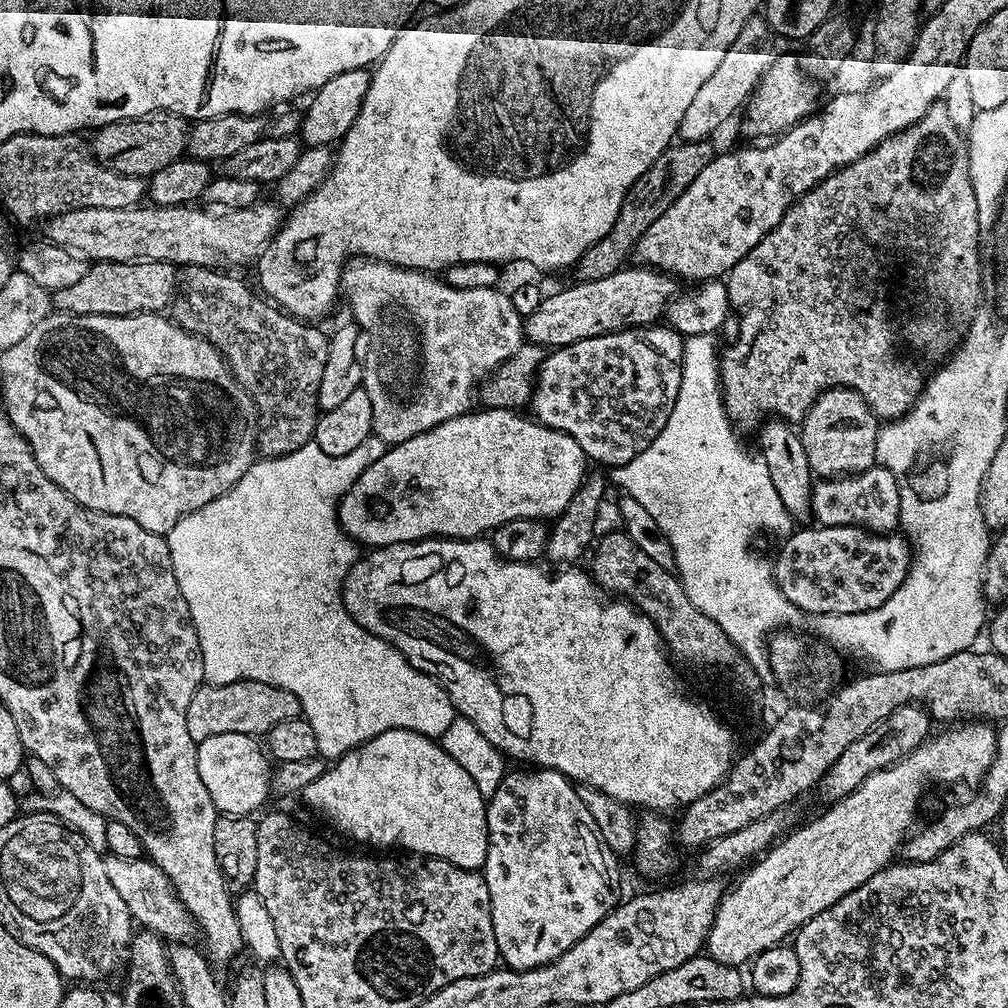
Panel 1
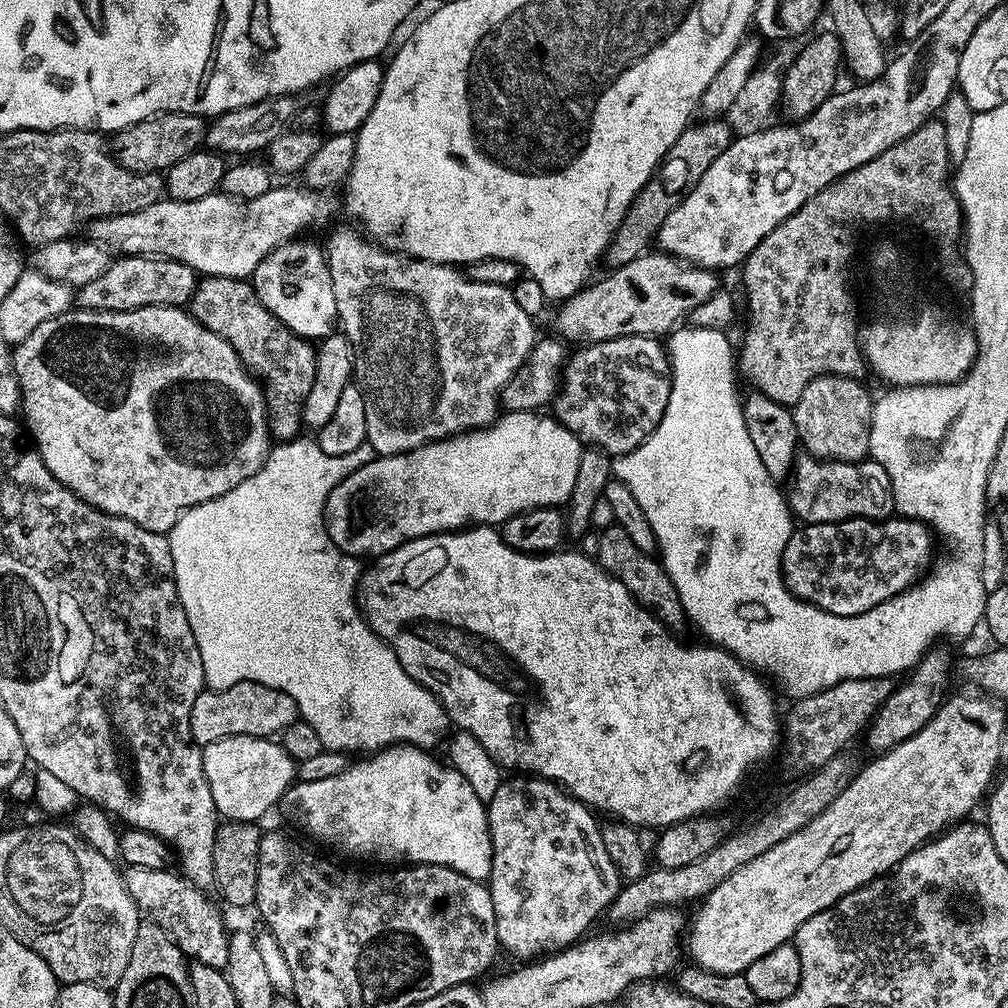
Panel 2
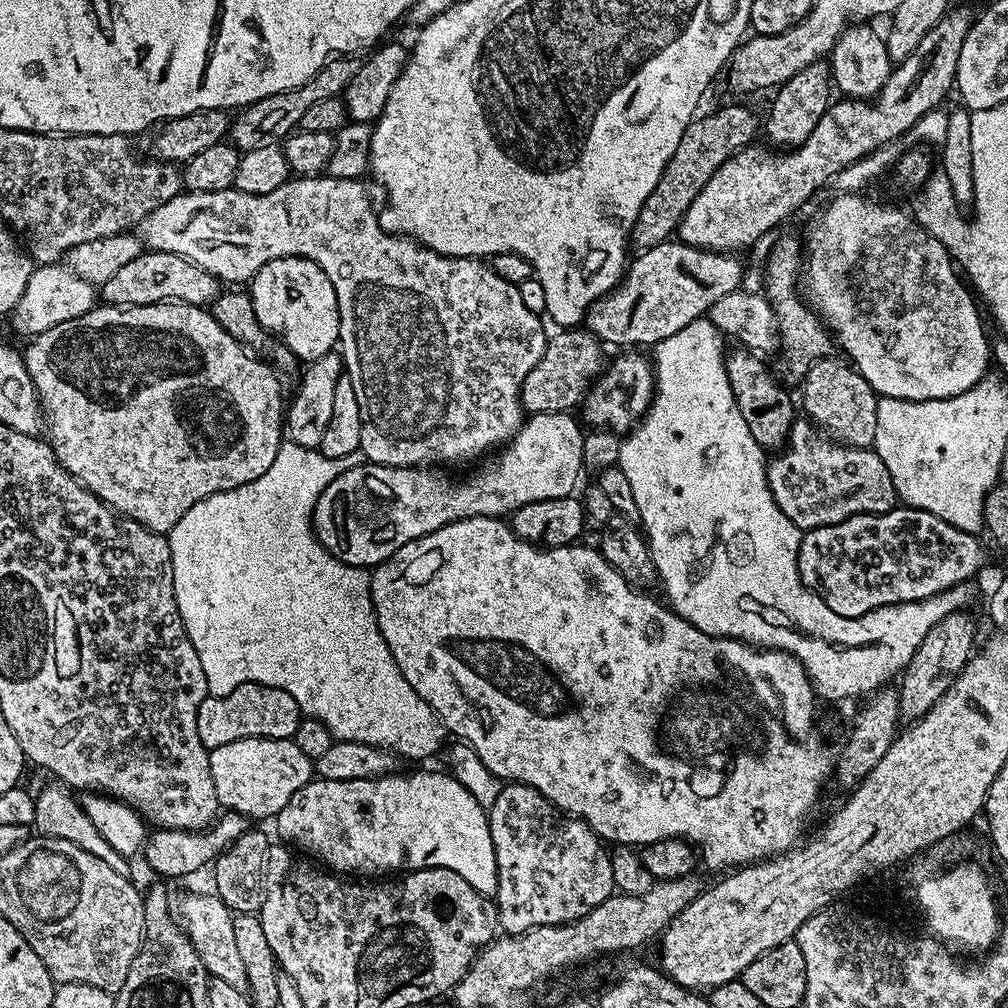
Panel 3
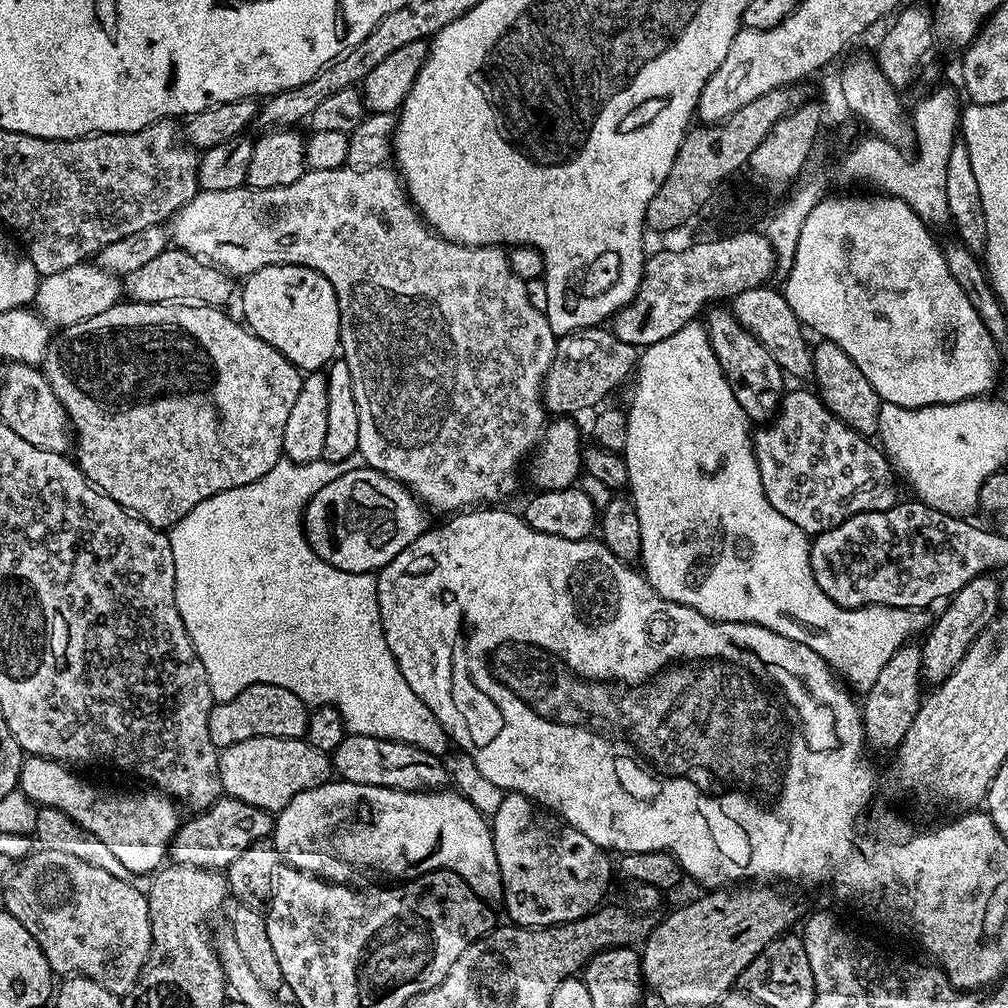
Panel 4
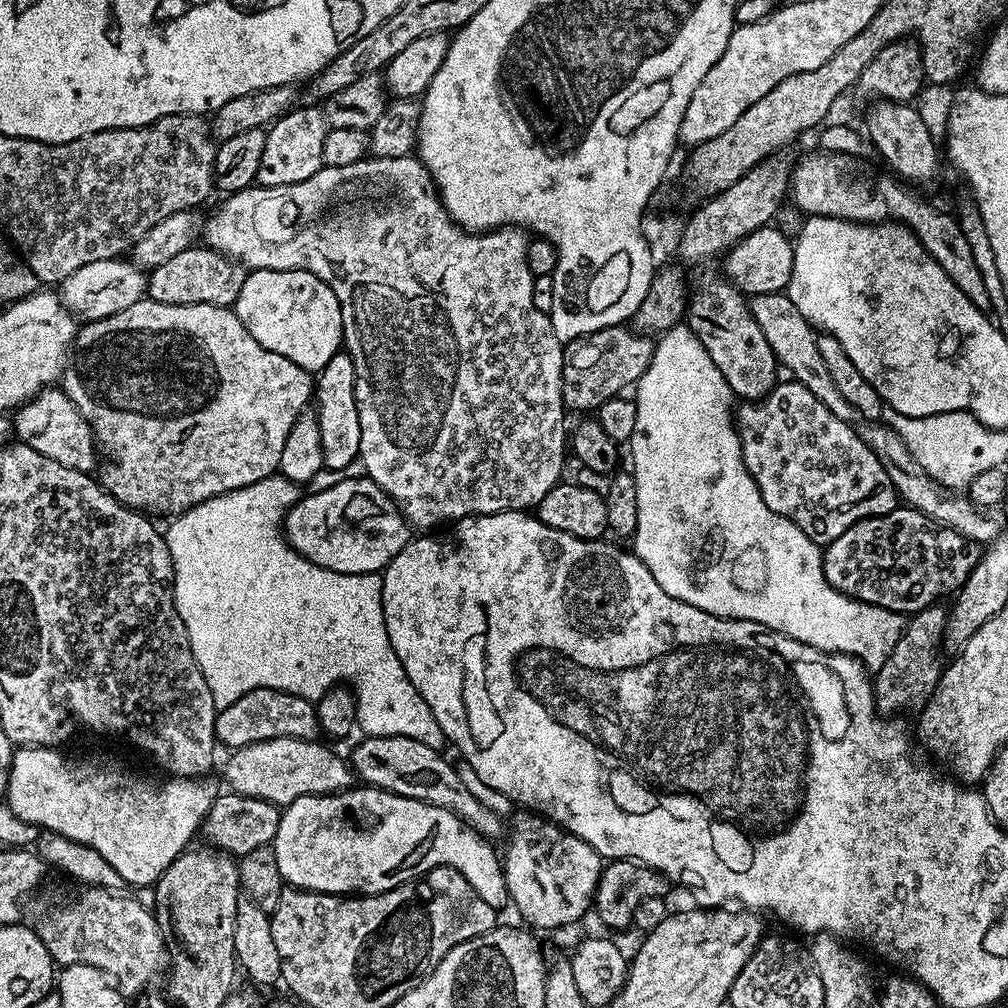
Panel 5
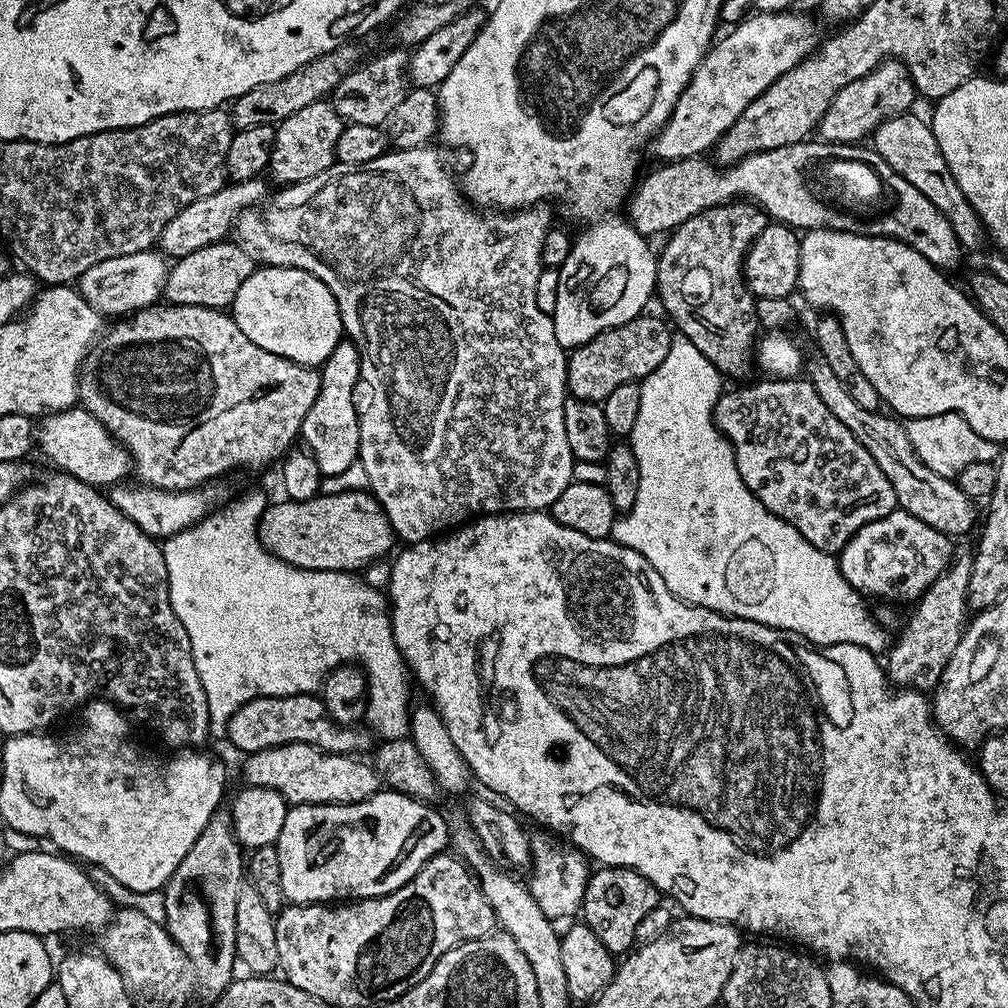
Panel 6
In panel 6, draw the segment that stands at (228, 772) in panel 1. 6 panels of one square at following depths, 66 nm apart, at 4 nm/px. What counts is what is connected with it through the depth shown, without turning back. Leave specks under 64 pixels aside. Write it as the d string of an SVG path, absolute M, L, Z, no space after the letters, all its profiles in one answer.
M283 744L251 753L244 764L244 776L251 786L266 786L278 790L289 805L297 804L353 804L381 791L382 781L371 763L355 755L324 752L309 744Z

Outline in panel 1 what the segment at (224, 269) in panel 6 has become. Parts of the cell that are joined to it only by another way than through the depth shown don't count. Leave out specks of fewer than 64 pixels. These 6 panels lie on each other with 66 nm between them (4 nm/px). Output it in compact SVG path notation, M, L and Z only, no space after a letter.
M102 260L93 263L74 286L55 289L54 304L72 316L133 316L139 312L163 313L176 299L178 268L161 260Z

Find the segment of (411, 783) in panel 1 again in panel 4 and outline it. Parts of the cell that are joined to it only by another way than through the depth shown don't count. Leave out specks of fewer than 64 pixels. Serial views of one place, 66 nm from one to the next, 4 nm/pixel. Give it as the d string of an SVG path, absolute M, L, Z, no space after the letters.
M339 778L329 779L327 782L317 784L314 788L302 790L302 794L294 794L285 808L274 816L274 843L280 859L285 865L297 868L299 872L309 872L311 876L319 876L321 880L331 881L333 884L348 884L360 880L363 876L384 876L398 878L397 881L409 881L415 876L424 876L427 872L453 872L468 883L470 890L482 898L482 902L489 906L500 906L504 903L504 887L502 874L498 866L498 858L492 841L492 829L486 816L479 812L466 797L456 790L429 790L427 792L403 792L397 788L383 788L382 786L358 786L354 782L346 782Z

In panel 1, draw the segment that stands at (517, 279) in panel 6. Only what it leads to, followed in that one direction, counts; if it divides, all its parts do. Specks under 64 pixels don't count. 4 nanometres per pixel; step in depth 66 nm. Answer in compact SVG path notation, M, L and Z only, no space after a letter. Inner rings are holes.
M257 202L251 208L229 208L227 210L213 210L208 206L137 206L135 208L119 208L106 210L105 208L83 208L70 210L57 216L49 216L43 225L49 241L63 248L68 248L92 262L102 260L161 260L167 264L187 266L198 264L201 266L219 265L219 260L229 260L232 264L240 264L243 260L255 261L264 247L271 242L282 223L282 212L275 203L264 204ZM356 258L345 267L342 292L348 295L351 319L361 333L369 332L376 343L376 368L365 371L362 387L370 394L374 413L372 435L384 445L401 444L406 438L414 438L414 434L422 434L450 418L473 411L481 383L525 343L524 321L518 310L514 310L511 295L500 291L499 287L458 290L431 271L399 268L397 264L383 264L380 260Z

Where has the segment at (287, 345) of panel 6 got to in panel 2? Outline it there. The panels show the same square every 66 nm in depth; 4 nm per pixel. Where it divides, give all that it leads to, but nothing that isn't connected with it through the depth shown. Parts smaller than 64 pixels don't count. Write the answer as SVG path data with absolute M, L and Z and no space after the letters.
M308 238L289 240L278 246L265 260L253 270L250 277L256 297L288 327L304 340L319 342L332 335L338 324L334 290L330 282L328 257L325 249L320 248Z

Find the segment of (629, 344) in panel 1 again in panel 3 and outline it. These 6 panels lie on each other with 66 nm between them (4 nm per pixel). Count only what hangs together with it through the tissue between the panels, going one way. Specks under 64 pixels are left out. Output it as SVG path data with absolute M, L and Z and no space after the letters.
M624 350L621 356L611 357L610 363L600 373L598 379L588 389L588 395L584 397L582 405L583 419L589 420L592 428L606 428L617 434L627 434L648 415L648 407L652 405L652 398L656 391L656 378L654 375L654 364L651 359L643 356L640 350Z

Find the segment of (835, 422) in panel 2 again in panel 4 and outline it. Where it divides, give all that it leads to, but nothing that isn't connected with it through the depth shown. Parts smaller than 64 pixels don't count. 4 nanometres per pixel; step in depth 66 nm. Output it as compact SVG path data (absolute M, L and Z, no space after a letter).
M820 340L812 348L812 376L816 380L820 400L846 426L860 435L871 437L878 426L878 414L882 403L880 395L866 382L866 374L854 366L854 362L834 342Z

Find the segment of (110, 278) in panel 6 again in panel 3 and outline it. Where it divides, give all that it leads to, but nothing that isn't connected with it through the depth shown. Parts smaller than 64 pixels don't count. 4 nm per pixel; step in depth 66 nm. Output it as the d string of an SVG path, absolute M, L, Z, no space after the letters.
M63 263L41 264L33 267L26 290L10 313L10 321L24 338L31 338L50 330L50 326L58 326L58 322L70 322L70 318L86 314L97 304L98 292L93 284L78 278Z

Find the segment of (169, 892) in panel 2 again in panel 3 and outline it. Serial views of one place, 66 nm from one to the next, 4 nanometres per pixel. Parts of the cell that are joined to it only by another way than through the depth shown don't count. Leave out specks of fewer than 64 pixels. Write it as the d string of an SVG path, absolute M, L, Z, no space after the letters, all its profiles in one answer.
M188 892L174 904L174 919L190 938L198 958L202 958L202 966L206 966L209 977L212 980L227 982L239 992L247 992L248 979L234 939L233 915L234 913L215 894L207 896L204 892Z

